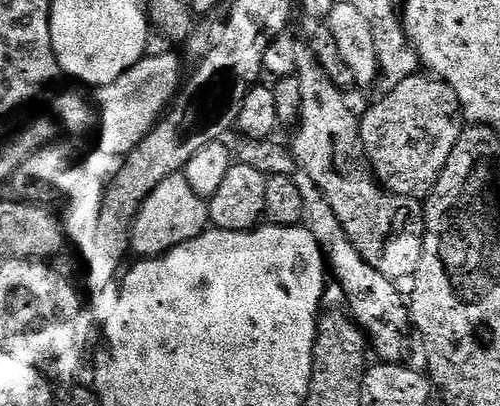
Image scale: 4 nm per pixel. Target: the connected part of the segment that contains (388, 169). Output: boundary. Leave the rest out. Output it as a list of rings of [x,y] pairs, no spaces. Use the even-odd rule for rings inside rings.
[[[417,75],[410,79],[402,79],[402,83],[398,83],[398,87],[387,90],[383,94],[384,98],[370,106],[360,117],[360,144],[362,146],[362,157],[366,162],[367,168],[379,184],[383,185],[390,193],[396,193],[399,197],[414,197],[417,199],[427,198],[433,187],[438,183],[438,175],[442,175],[442,167],[446,167],[446,163],[450,159],[450,155],[454,151],[454,147],[458,143],[462,132],[462,114],[460,112],[460,100],[458,95],[454,95],[454,91],[448,84],[438,77],[431,75]]]

